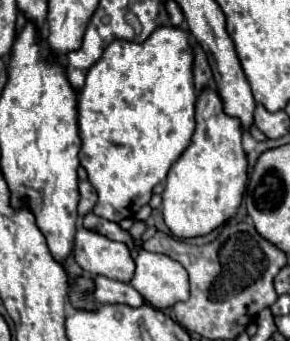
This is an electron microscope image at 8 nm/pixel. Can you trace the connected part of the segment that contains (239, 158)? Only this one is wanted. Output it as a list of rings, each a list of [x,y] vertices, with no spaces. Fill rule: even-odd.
[[[206,87],[196,101],[196,131],[192,143],[170,167],[162,193],[162,215],[172,235],[180,239],[206,235],[236,215],[248,179],[248,163],[240,139],[240,121],[226,115],[218,91]]]

